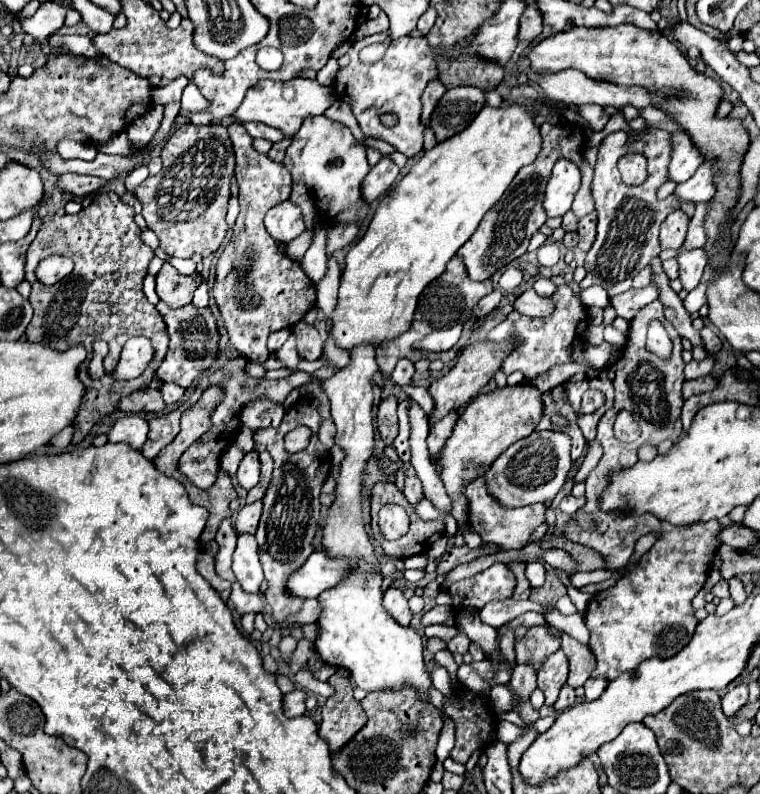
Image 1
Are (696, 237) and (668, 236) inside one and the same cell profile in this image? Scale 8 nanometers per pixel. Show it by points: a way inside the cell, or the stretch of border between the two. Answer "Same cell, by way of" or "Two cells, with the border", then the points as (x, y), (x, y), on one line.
Two cells, with the border (681, 249), (681, 247), (684, 245), (685, 237), (687, 236), (688, 226), (691, 219)

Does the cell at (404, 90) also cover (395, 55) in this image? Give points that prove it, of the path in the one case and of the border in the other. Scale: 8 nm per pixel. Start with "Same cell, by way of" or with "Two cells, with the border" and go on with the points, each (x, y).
Same cell, by way of (404, 70)

